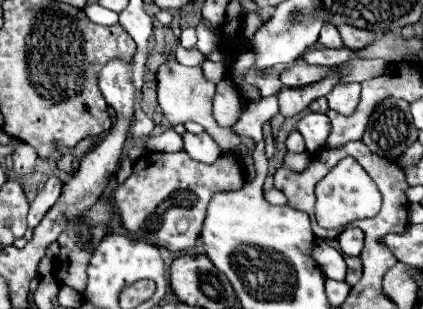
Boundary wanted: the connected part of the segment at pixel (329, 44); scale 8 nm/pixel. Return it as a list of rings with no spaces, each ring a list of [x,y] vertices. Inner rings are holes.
[[[324,26],[322,32],[320,32],[320,46],[324,48],[340,48],[342,46],[342,40],[340,40],[340,34],[336,30],[336,26]]]

